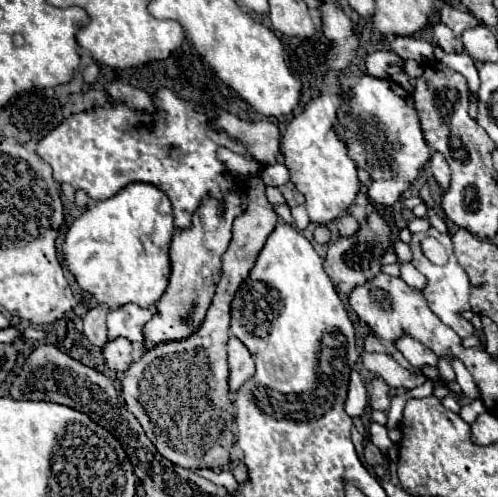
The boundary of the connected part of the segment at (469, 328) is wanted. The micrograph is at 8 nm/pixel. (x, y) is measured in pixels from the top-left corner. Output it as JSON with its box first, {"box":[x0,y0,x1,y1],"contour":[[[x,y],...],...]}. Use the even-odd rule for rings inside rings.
{"box":[410,228,474,338],"contour":[[[430,228],[430,230],[426,230],[426,232],[414,234],[414,236],[412,236],[412,242],[410,242],[410,248],[412,248],[412,252],[414,252],[412,264],[414,264],[414,266],[426,276],[426,280],[428,280],[428,286],[424,288],[424,296],[426,296],[426,300],[428,300],[430,310],[432,310],[446,326],[450,326],[458,336],[462,336],[462,338],[472,336],[472,334],[474,334],[474,326],[460,316],[462,310],[468,310],[468,308],[470,308],[470,280],[468,280],[466,272],[462,270],[462,266],[456,262],[456,256],[454,256],[454,252],[452,252],[452,240],[450,240],[450,236],[444,236],[444,234],[440,234],[436,228]],[[424,236],[434,236],[436,240],[442,242],[442,246],[448,250],[448,256],[450,256],[448,264],[436,266],[436,264],[432,264],[432,262],[422,254],[422,250],[420,250],[420,240],[422,240]]]}

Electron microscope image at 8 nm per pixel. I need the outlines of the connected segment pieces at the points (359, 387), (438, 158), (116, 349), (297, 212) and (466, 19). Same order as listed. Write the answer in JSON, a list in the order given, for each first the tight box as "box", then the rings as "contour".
[{"box":[346,370,368,416],"contour":[[[356,370],[350,374],[350,386],[348,386],[348,398],[346,398],[346,414],[348,416],[360,416],[368,406],[368,394],[364,388],[362,378]]]},{"box":[430,152,450,190],"contour":[[[440,152],[432,154],[430,170],[432,170],[432,176],[436,178],[436,182],[446,190],[450,186],[450,168],[448,168],[448,164]]]},{"box":[102,338,134,372],"contour":[[[118,338],[118,340],[108,340],[106,346],[102,348],[102,356],[108,364],[110,370],[116,372],[126,372],[134,360],[132,354],[132,344],[126,338]]]},{"box":[292,206,310,230],"contour":[[[294,206],[294,208],[292,208],[292,216],[294,216],[294,226],[296,226],[298,230],[304,230],[304,228],[310,224],[308,212],[306,212],[304,206]]]},{"box":[440,4,478,36],"contour":[[[446,4],[442,10],[440,10],[440,20],[454,32],[454,36],[462,36],[464,30],[468,28],[474,28],[478,26],[478,20],[470,14],[470,12],[462,12],[462,10],[456,10],[452,8],[450,4]]]}]

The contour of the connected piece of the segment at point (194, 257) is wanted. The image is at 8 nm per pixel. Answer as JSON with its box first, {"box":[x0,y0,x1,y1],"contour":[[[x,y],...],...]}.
{"box":[144,188,246,348],"contour":[[[232,188],[230,192],[226,192],[222,200],[206,196],[200,208],[194,212],[190,228],[178,230],[174,234],[170,248],[170,262],[172,262],[170,284],[164,296],[156,304],[160,312],[144,326],[144,336],[146,336],[144,348],[152,348],[168,340],[188,338],[202,324],[220,278],[220,270],[222,270],[220,258],[230,244],[232,220],[240,216],[244,208],[246,208],[246,194],[240,188]]]}

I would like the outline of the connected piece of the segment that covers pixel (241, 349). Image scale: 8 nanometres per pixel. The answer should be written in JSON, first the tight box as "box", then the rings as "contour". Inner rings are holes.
{"box":[228,336,254,394],"contour":[[[230,336],[228,340],[228,364],[230,364],[230,392],[236,394],[238,388],[254,374],[254,358],[236,336]]]}

